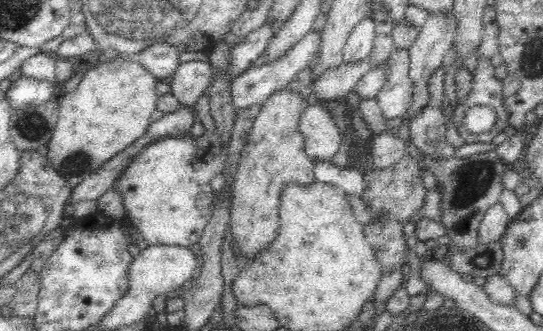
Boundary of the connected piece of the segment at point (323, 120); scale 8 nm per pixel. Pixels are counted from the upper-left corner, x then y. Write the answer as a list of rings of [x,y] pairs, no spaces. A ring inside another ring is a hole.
[[[306,104],[299,120],[305,142],[305,153],[312,162],[328,162],[338,152],[341,132],[331,112],[321,104]]]

